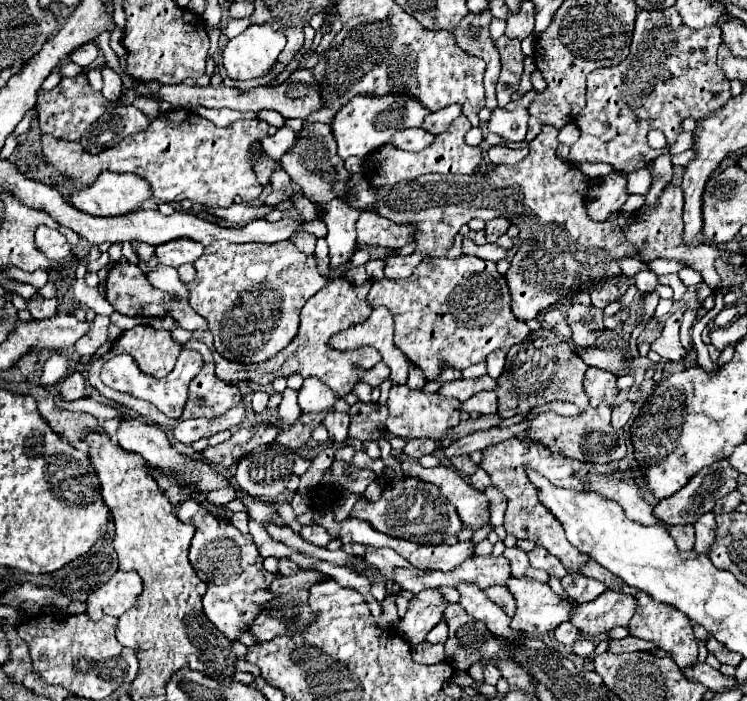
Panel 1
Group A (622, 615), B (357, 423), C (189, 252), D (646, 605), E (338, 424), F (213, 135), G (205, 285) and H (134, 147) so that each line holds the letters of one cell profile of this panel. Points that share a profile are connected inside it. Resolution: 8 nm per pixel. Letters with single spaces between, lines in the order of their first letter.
A
B
C
D
E
F H
G

